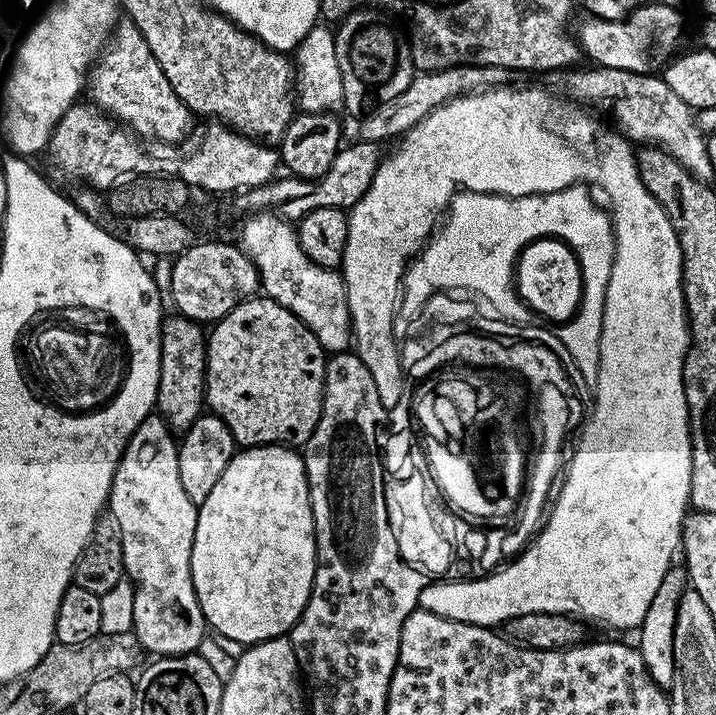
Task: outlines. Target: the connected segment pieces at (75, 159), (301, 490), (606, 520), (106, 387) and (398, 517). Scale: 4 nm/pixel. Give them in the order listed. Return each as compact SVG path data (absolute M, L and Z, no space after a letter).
M77 102L72 105L66 114L54 126L52 135L48 137L47 154L52 155L52 160L68 176L73 176L76 182L97 190L110 190L116 184L125 184L139 176L153 175L152 156L144 152L141 141L125 125L117 122L106 112L88 102Z
M259 444L253 448L237 451L232 461L226 466L226 470L222 470L222 478L218 478L214 490L210 490L210 498L206 498L206 502L199 504L196 513L196 533L192 547L192 581L196 591L196 601L204 615L205 625L211 631L213 628L217 637L234 638L234 642L238 642L241 646L257 644L275 636L291 633L296 625L296 619L300 617L308 601L315 569L316 531L312 521L312 503L308 493L308 475L304 469L303 455L295 447L286 444Z
M492 86L487 90L473 90L465 95L456 96L453 100L448 100L441 108L435 108L430 115L424 116L420 122L405 132L400 144L388 157L381 159L376 166L376 173L372 176L370 186L366 190L366 194L362 194L362 198L353 204L350 211L347 213L348 217L348 237L346 238L346 248L344 250L344 261L342 263L342 275L344 278L344 285L346 286L346 294L348 295L348 309L350 310L350 318L352 319L352 338L354 341L354 351L356 355L362 358L362 362L366 362L366 370L370 370L371 377L374 378L374 386L378 386L378 398L386 406L392 406L396 404L404 396L404 372L406 376L406 368L400 365L400 352L396 349L396 336L392 333L392 323L396 320L396 300L401 299L402 296L402 281L404 279L404 273L410 263L410 261L425 247L426 241L429 236L432 235L434 229L441 223L442 217L445 215L448 207L449 200L454 195L454 187L452 184L460 184L461 189L470 192L493 192L495 196L537 196L543 192L557 192L563 188L569 188L570 185L577 182L589 182L593 180L602 191L608 195L608 200L612 203L610 207L610 215L612 217L612 227L616 234L616 257L612 260L612 269L610 270L610 278L608 279L608 285L606 286L606 294L604 295L604 313L602 314L602 326L600 327L600 369L598 370L598 378L596 379L596 387L594 389L594 401L596 405L590 408L590 415L587 417L586 423L583 425L580 436L580 449L572 456L572 461L568 464L568 477L564 480L564 485L560 488L560 497L556 500L556 505L552 508L552 513L548 516L548 521L544 524L544 529L536 536L536 541L517 558L513 564L505 566L501 572L496 572L493 576L484 576L481 580L448 580L443 582L428 582L425 583L422 594L420 595L419 607L425 608L430 614L438 614L442 618L450 618L451 620L457 620L458 622L466 622L467 624L477 624L483 628L492 628L493 626L503 625L504 621L514 618L515 616L521 616L522 614L534 614L535 612L541 612L542 614L566 614L567 616L574 616L578 620L583 620L589 625L592 624L605 624L608 628L632 628L632 630L639 629L642 621L646 618L646 610L650 610L650 601L654 599L654 594L658 591L658 586L662 586L662 578L666 578L666 570L671 568L674 563L674 557L677 555L678 549L682 544L682 533L684 530L684 522L686 519L686 513L689 511L690 501L688 495L692 487L690 486L690 478L692 477L692 434L688 430L688 407L686 406L686 390L684 389L684 359L688 353L688 346L690 343L690 333L688 330L688 311L684 308L684 291L682 290L682 270L684 269L684 259L682 258L682 250L680 249L680 243L678 242L678 234L674 230L674 226L670 222L670 218L666 214L666 210L662 210L660 203L654 198L654 194L650 194L650 190L640 180L640 169L638 167L637 157L632 156L633 145L629 143L627 139L619 131L613 130L607 123L599 124L595 120L597 117L593 115L591 111L585 110L583 107L577 106L575 103L569 102L567 99L561 98L555 91L547 92L544 88L512 88L513 86Z
M70 306L41 312L22 329L16 339L16 361L29 390L42 394L47 403L63 411L83 414L103 408L124 383L126 349L107 316L92 308Z
M413 471L409 476L403 476L389 479L386 484L388 517L396 535L400 557L414 570L423 572L425 577L443 577L443 572L454 564L454 545L449 533L440 529L440 524L432 513L432 504L428 501L430 490L426 482L422 482L422 474Z

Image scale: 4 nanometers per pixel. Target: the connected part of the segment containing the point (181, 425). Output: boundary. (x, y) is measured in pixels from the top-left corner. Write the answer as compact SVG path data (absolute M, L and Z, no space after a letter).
M172 314L160 328L162 358L160 359L160 381L156 395L159 415L173 430L185 430L202 414L205 407L204 383L208 377L208 345L206 332L195 320Z

